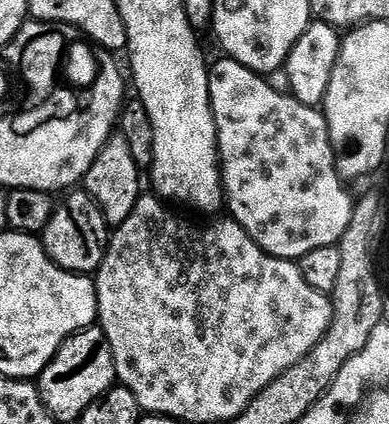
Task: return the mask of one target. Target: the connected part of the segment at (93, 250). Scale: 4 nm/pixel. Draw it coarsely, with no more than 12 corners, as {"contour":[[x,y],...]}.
{"contour":[[67,192],[40,235],[61,269],[94,275],[112,229],[89,193]]}

